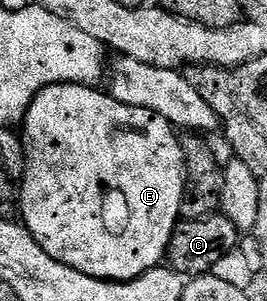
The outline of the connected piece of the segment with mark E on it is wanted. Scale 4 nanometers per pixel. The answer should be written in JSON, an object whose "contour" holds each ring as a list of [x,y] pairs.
{"contour":[[[54,83],[43,87],[37,93],[37,97],[29,105],[27,115],[21,124],[21,138],[27,168],[21,180],[21,190],[18,192],[17,199],[21,204],[23,226],[35,238],[37,245],[41,245],[41,249],[45,249],[45,253],[49,253],[49,257],[53,257],[94,279],[126,281],[135,279],[146,271],[152,271],[154,267],[160,266],[167,258],[167,246],[173,237],[175,227],[181,221],[183,209],[183,189],[185,186],[183,154],[176,128],[172,127],[169,121],[165,121],[165,117],[161,117],[149,109],[137,109],[133,105],[125,105],[114,99],[106,90],[99,90],[103,89],[96,89],[94,86],[82,83]]]}

